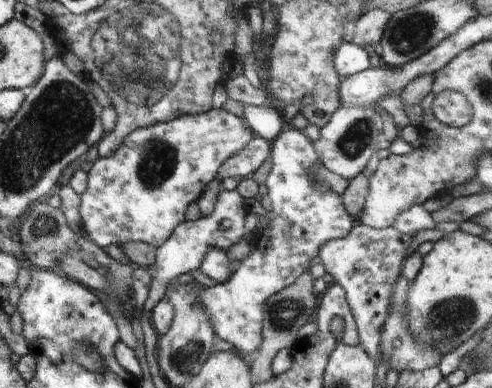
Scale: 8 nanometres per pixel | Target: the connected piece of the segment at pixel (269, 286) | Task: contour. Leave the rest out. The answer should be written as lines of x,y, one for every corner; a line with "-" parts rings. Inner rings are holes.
300,130
281,131
272,141
270,158
272,169
265,181
272,205
265,213
268,227
251,241
252,253
240,260
230,280
212,287
201,285
198,291
199,304
208,314
216,337
230,343
244,358
252,358
262,343
264,301
309,271
310,261
326,241
346,237
357,222
347,212
341,195
314,187
310,175
320,165
319,154

